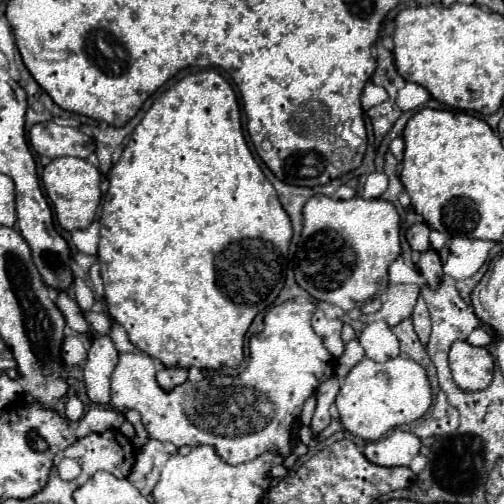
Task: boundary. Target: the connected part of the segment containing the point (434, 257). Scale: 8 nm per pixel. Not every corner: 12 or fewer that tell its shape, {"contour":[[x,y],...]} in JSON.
{"contour":[[434,249],[422,253],[418,269],[430,287],[438,287],[442,273]]}

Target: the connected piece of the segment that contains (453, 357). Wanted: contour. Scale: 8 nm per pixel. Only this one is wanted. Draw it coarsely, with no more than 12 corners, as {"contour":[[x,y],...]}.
{"contour":[[456,341],[448,355],[454,383],[490,385],[496,363],[486,347]]}

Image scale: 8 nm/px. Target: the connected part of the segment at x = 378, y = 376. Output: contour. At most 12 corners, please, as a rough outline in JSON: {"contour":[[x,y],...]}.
{"contour":[[364,357],[336,395],[342,425],[366,441],[420,419],[426,369]]}

